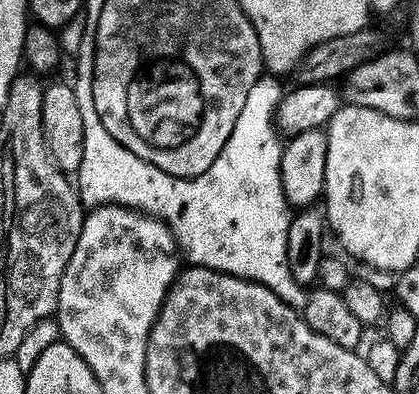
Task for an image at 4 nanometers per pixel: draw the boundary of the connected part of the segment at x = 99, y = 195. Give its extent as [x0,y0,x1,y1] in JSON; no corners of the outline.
[72,21,309,312]

